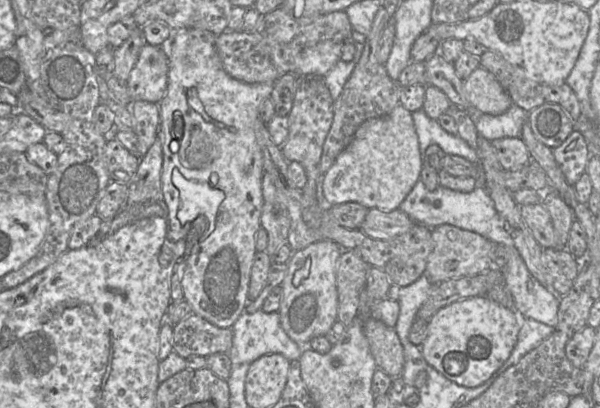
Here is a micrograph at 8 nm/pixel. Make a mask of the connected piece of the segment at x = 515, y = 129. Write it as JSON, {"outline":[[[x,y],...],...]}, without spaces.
{"outline":[[[515,103],[500,115],[482,113],[474,107],[464,110],[473,119],[478,136],[489,141],[505,137],[520,138],[529,113]]]}

